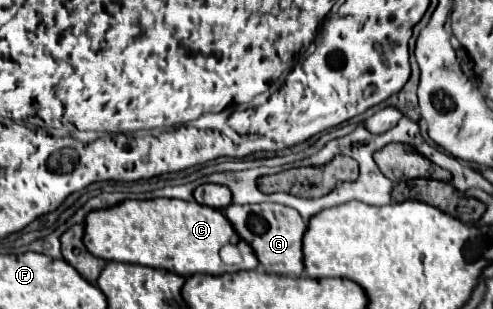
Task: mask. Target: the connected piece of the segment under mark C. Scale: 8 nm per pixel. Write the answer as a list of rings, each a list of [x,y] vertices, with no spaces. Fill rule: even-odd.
[[[148,199],[148,201],[122,201],[108,209],[90,211],[86,215],[86,249],[104,261],[138,263],[146,267],[166,269],[182,277],[196,273],[224,275],[244,269],[256,269],[258,261],[254,251],[242,241],[242,265],[226,265],[220,259],[220,249],[232,243],[234,229],[222,211],[182,199]]]

